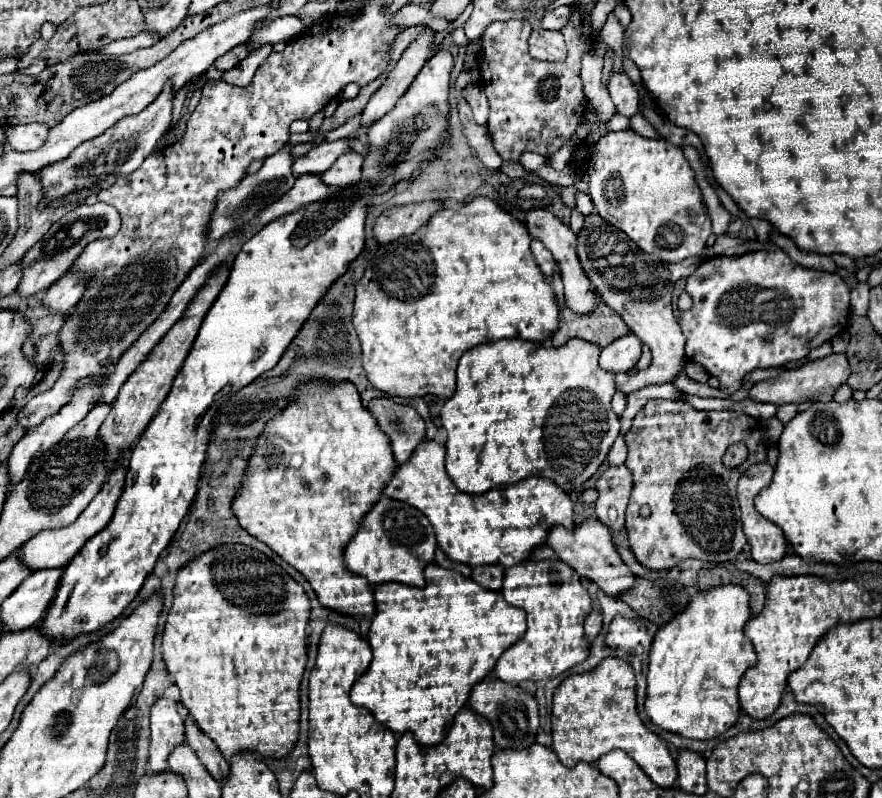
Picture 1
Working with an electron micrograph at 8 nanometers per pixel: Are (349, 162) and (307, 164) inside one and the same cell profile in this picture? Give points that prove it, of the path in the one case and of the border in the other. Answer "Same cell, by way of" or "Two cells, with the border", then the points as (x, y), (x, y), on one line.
Two cells, with the border (320, 176), (333, 165), (333, 162), (339, 156), (352, 150)

